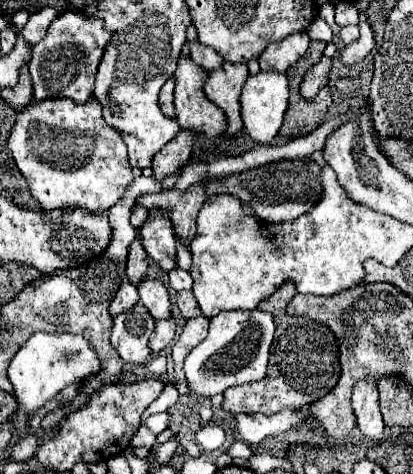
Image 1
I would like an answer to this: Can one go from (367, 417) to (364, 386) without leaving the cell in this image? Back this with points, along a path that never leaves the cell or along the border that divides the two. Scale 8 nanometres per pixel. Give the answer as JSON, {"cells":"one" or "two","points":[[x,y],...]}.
{"cells":"one","points":[[369,402]]}

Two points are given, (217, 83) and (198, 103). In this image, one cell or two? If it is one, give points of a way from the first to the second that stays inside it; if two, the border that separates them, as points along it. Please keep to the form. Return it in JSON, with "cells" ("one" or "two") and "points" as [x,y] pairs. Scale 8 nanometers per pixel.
{"cells":"two","points":[[207,71],[208,79],[205,79],[204,92],[226,115],[227,130],[221,137]]}

